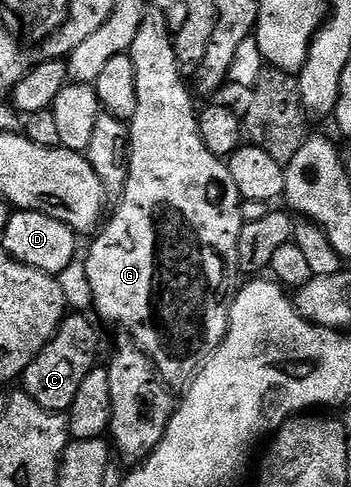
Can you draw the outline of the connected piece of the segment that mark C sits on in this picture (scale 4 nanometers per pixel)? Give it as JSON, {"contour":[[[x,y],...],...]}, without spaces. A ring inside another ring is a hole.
{"contour":[[[84,313],[65,314],[64,320],[56,330],[56,336],[52,338],[38,353],[38,357],[22,376],[22,389],[42,409],[57,413],[67,412],[72,406],[74,396],[77,395],[86,373],[90,373],[93,367],[97,366],[96,354],[100,351],[100,339],[96,336],[96,327],[88,320],[89,316]]]}

